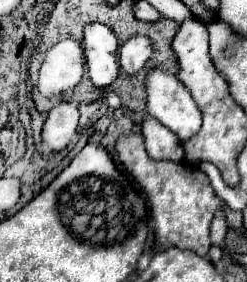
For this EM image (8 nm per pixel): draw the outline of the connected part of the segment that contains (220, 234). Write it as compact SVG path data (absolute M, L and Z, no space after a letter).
M217 211L217 215L211 221L211 243L213 245L225 245L225 233L227 233L228 226L223 211Z

